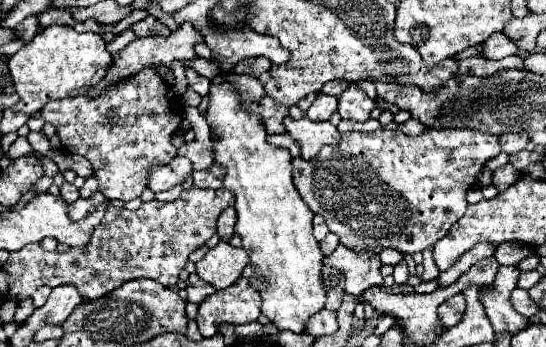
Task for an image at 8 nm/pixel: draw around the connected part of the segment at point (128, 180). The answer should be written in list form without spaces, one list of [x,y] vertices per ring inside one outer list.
[[[143,68],[141,72],[117,84],[111,84],[105,92],[101,92],[95,98],[71,96],[53,100],[45,104],[41,114],[45,122],[55,126],[65,152],[85,156],[93,164],[93,176],[99,178],[99,190],[103,192],[103,196],[107,196],[109,200],[119,198],[127,202],[141,196],[141,192],[147,188],[151,170],[155,166],[169,164],[177,156],[177,148],[171,144],[171,136],[181,126],[183,102],[177,94],[173,94],[171,88],[165,88],[165,84],[161,84],[161,78],[151,68]]]

